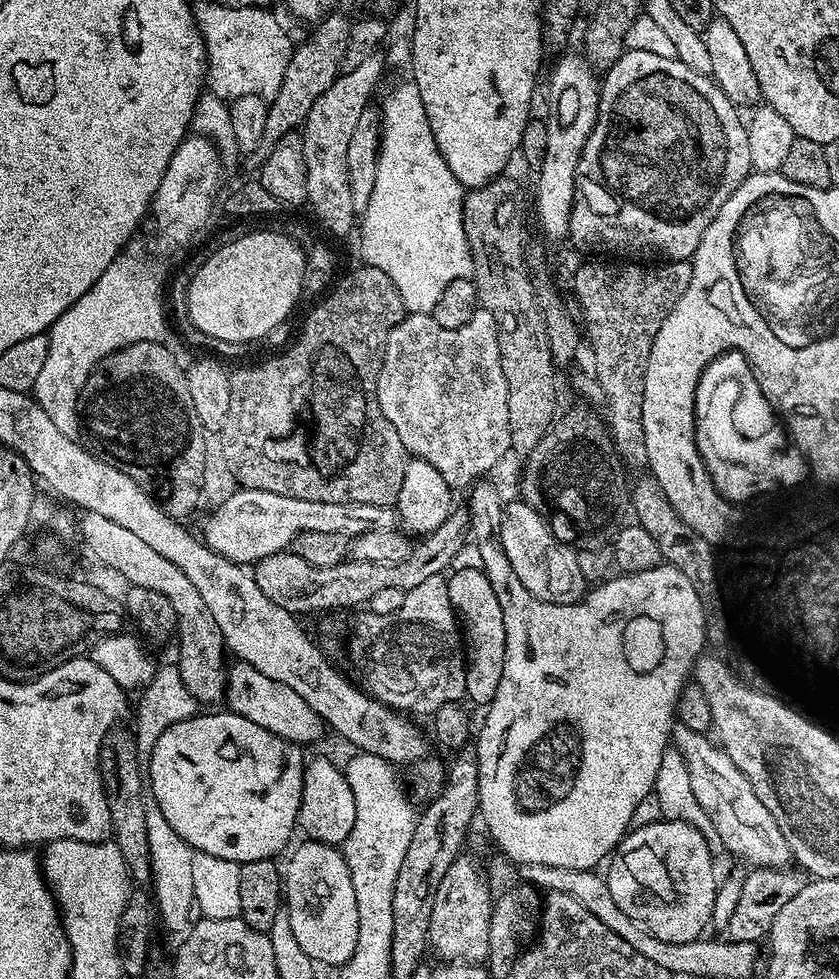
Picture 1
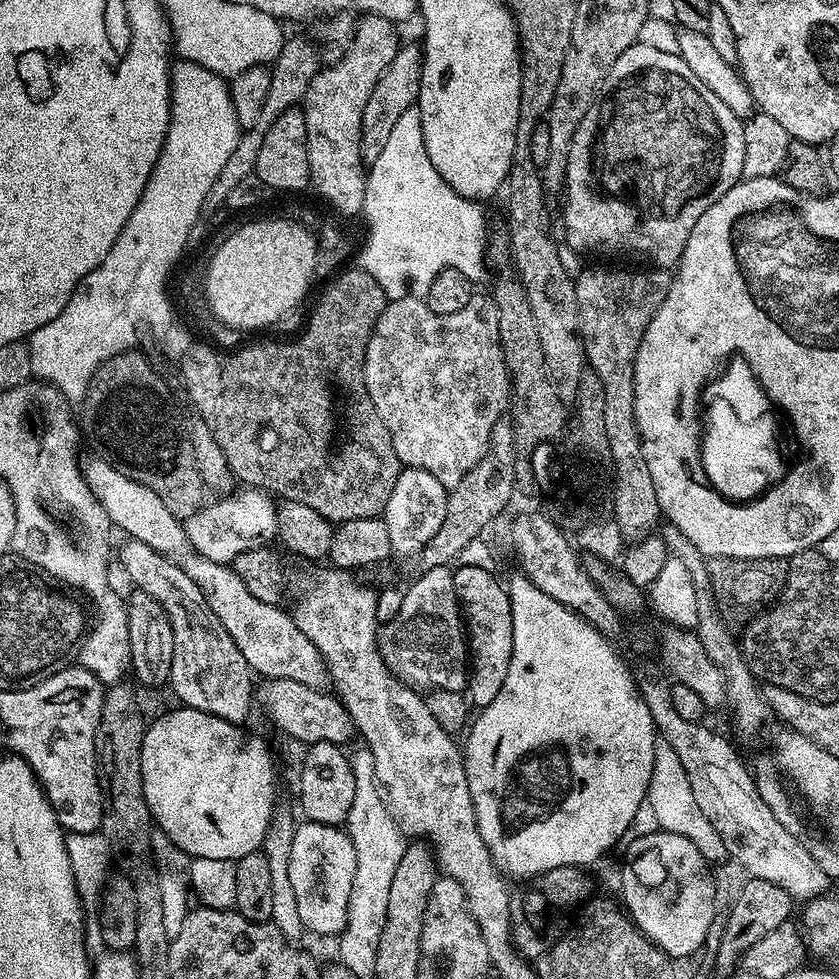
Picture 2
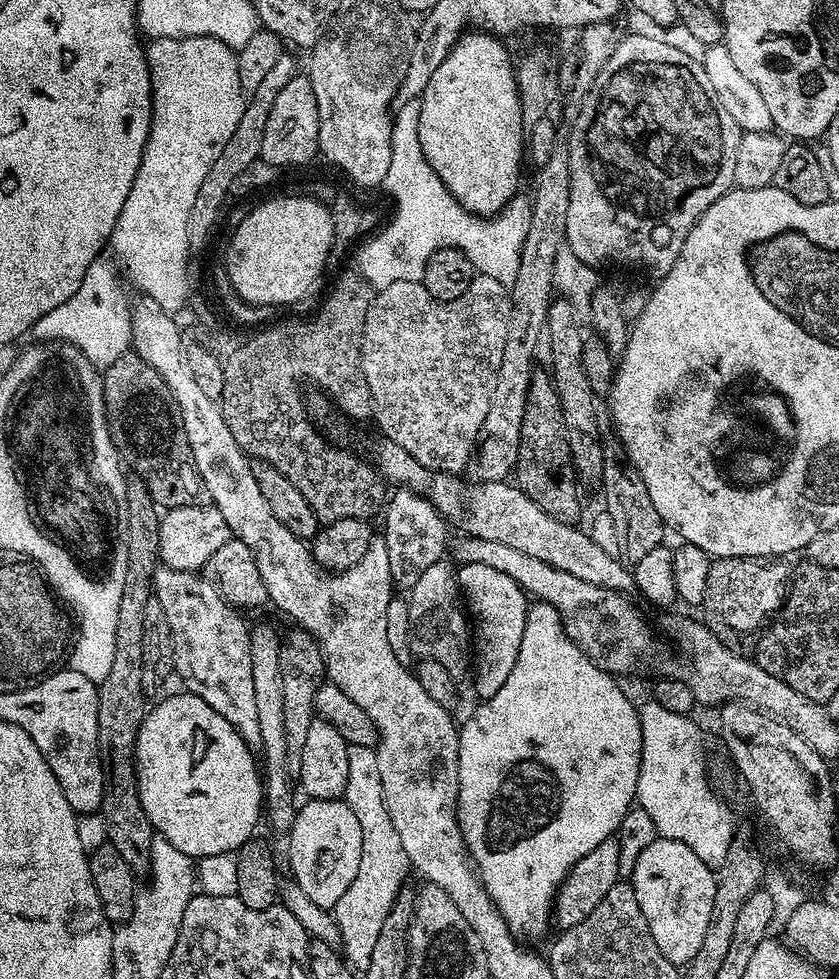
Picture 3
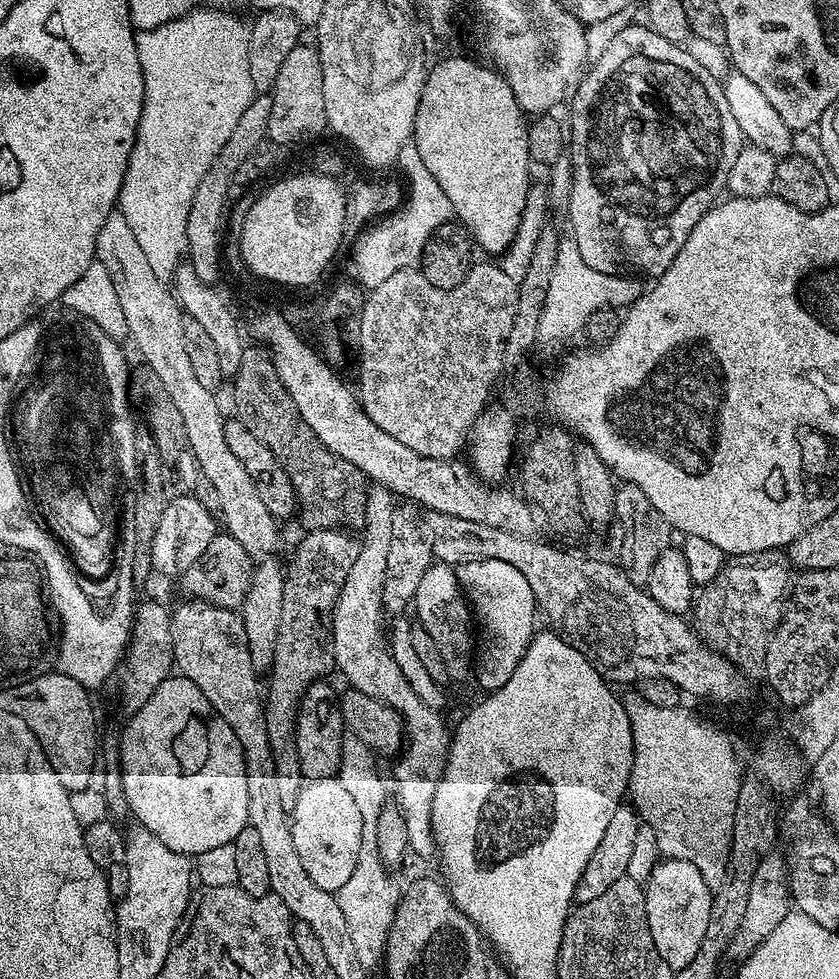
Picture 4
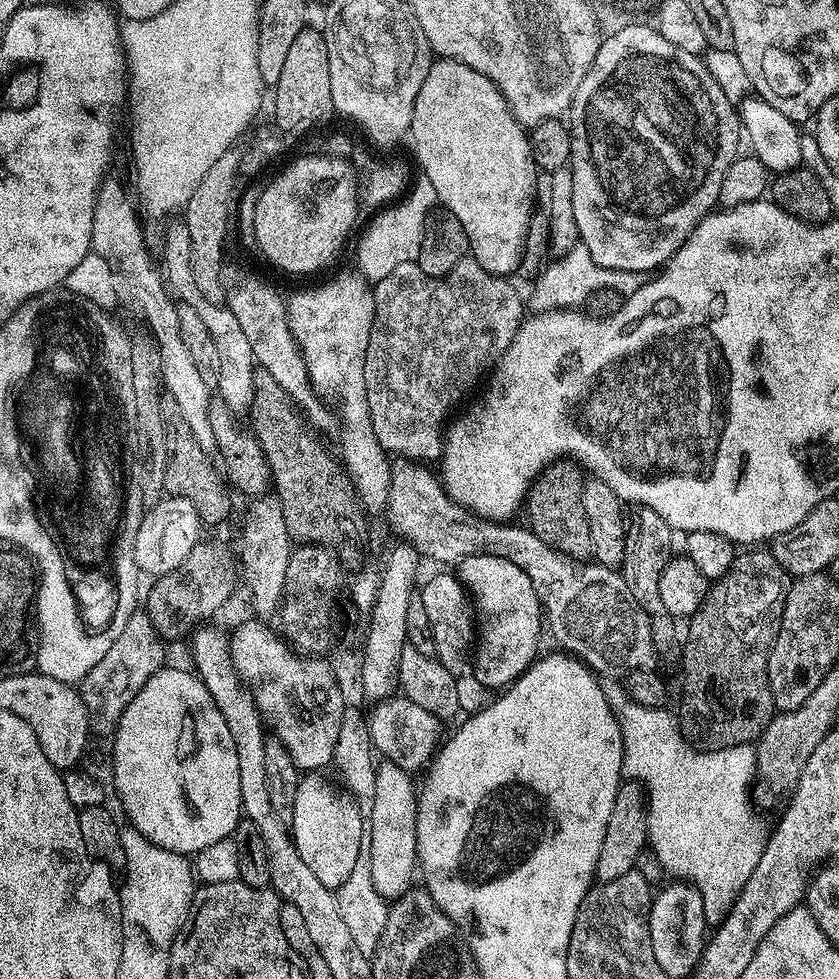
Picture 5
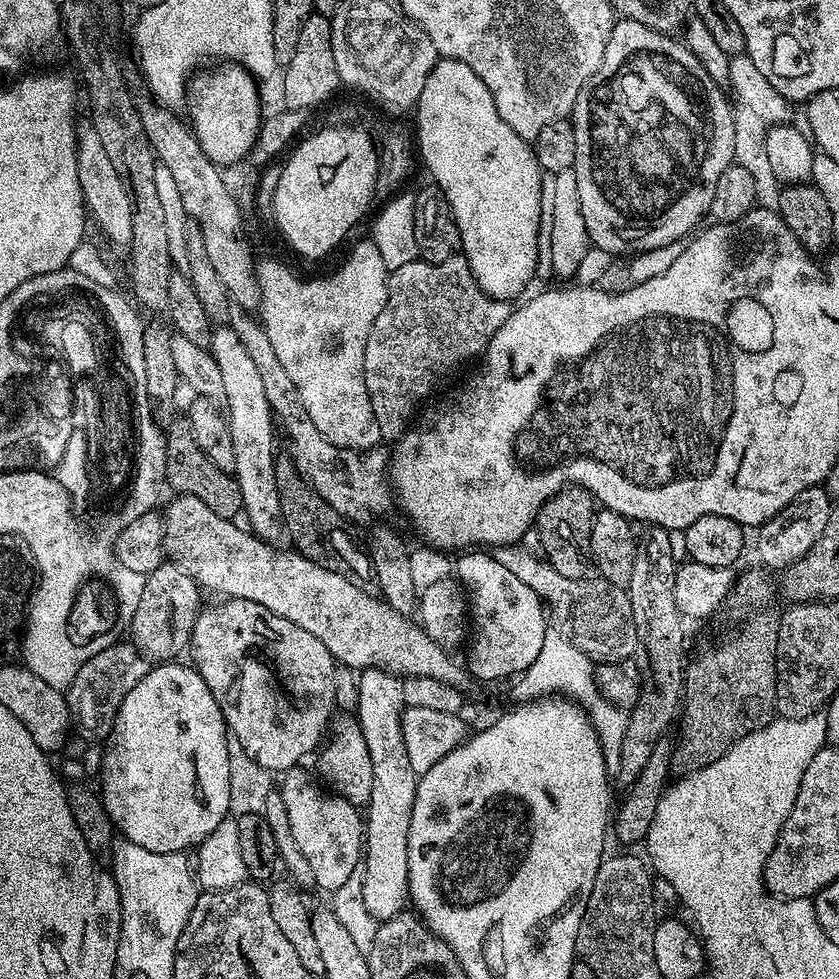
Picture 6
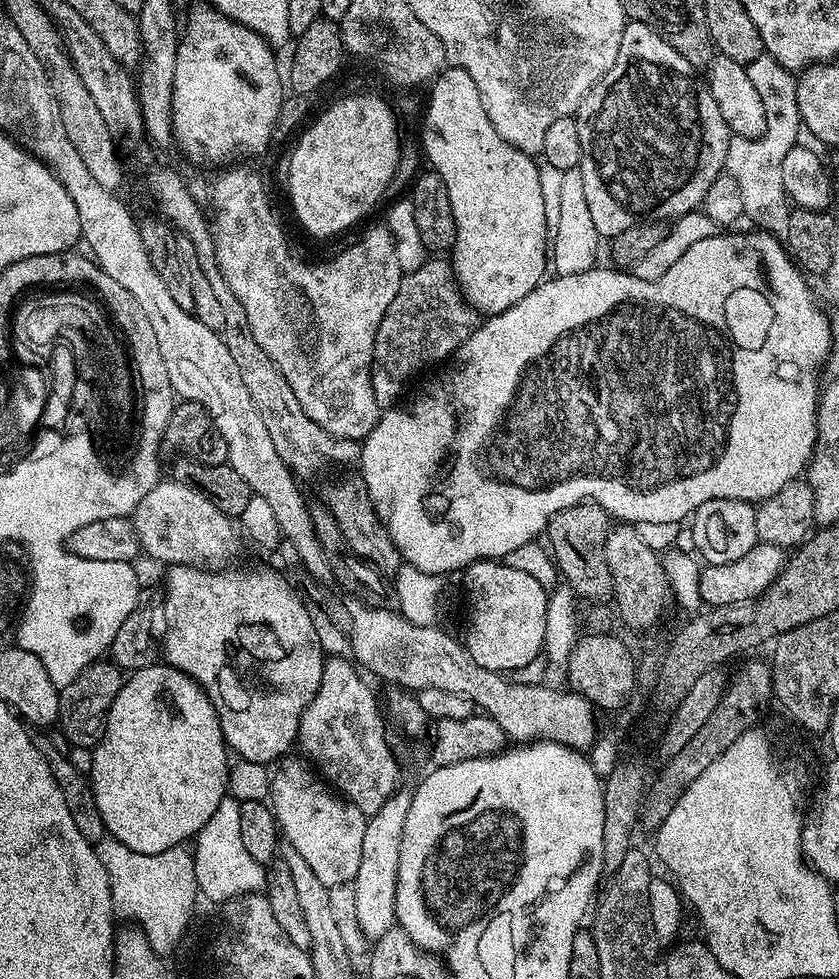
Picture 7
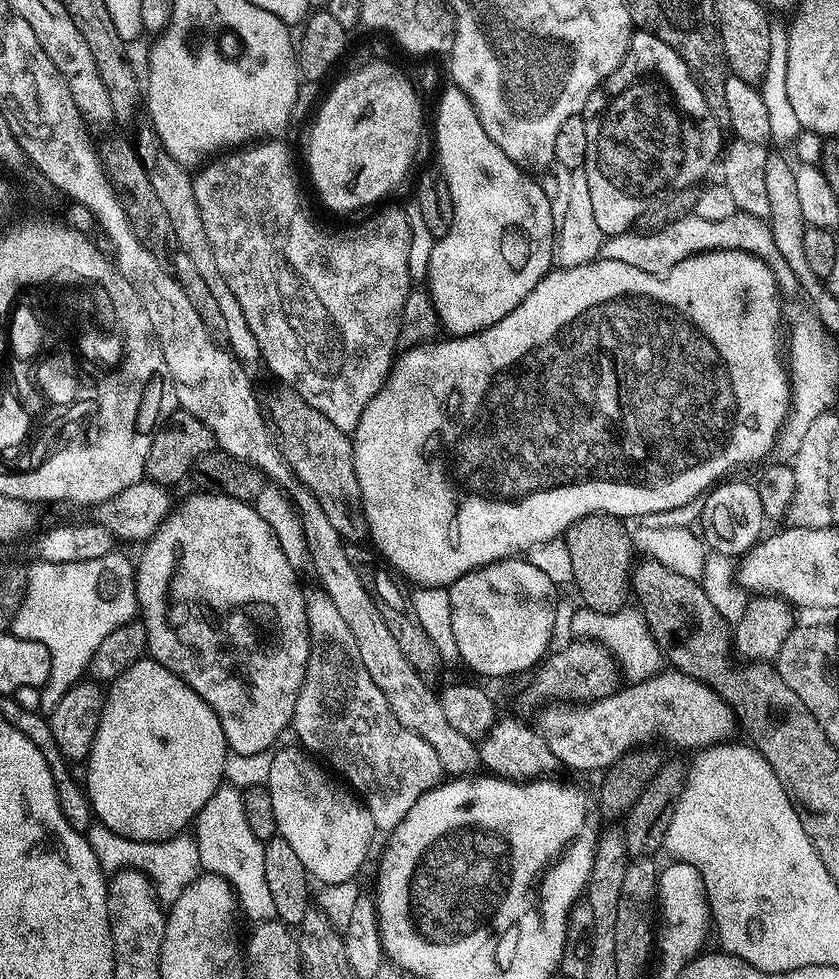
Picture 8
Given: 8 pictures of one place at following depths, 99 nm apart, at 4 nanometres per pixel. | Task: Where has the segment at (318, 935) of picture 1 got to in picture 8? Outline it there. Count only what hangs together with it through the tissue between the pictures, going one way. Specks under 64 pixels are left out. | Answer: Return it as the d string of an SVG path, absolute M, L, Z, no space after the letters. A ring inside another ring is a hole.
M277 747L272 752L274 762L270 765L266 787L274 806L276 831L290 842L313 881L320 880L319 883L325 885L356 880L372 848L372 835L377 835L376 824L347 787L339 788L303 747L295 747Z

